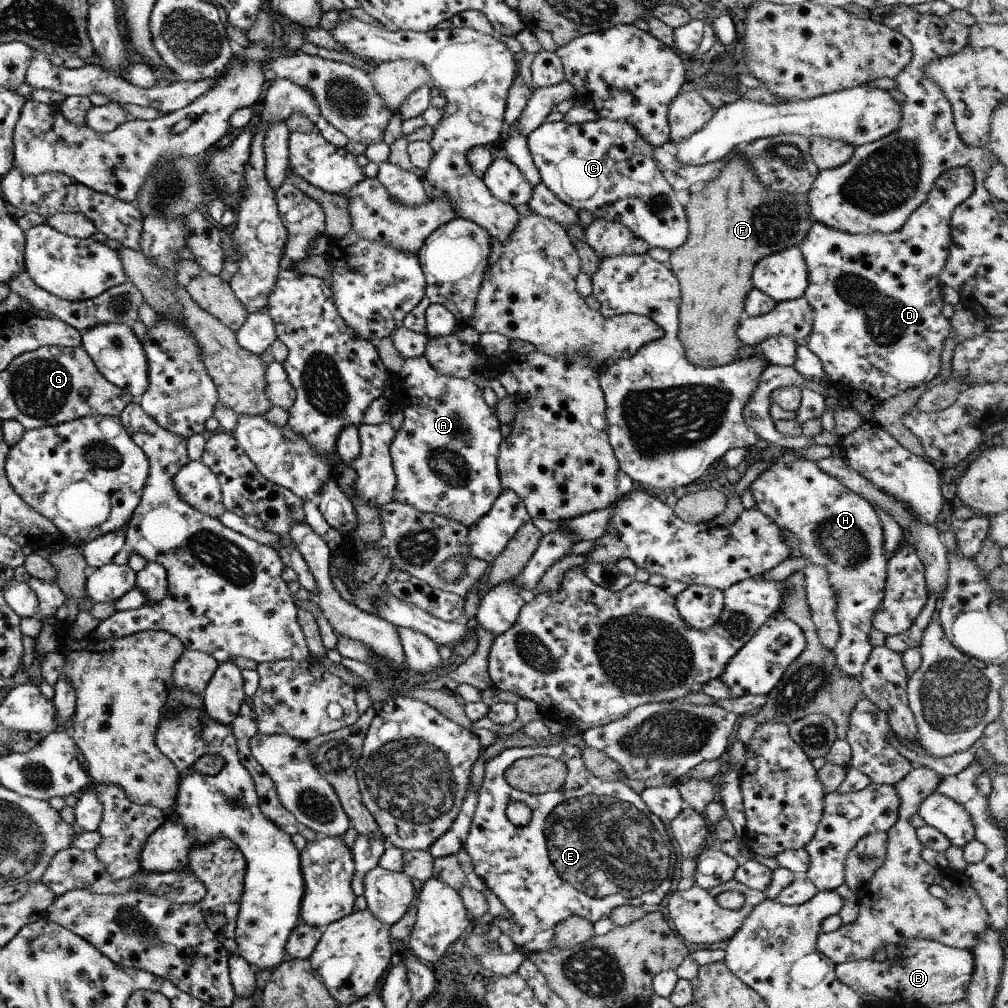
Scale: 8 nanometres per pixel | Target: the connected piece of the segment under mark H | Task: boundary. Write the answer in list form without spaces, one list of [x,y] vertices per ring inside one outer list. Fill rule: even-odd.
[[[784,449],[769,468],[749,483],[748,489],[757,510],[769,517],[780,529],[793,532],[799,539],[799,549],[794,553],[805,556],[808,564],[819,565],[826,570],[836,596],[836,619],[840,626],[840,637],[832,648],[834,661],[842,673],[857,678],[865,669],[872,651],[867,634],[872,629],[870,622],[873,611],[880,605],[886,579],[888,558],[882,545],[882,526],[876,510],[865,499],[837,482],[835,477],[823,472],[815,461],[797,457],[792,449]]]

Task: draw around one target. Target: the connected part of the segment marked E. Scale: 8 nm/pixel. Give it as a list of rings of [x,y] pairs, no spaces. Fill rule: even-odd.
[[[554,742],[546,747],[513,747],[502,750],[498,755],[495,755],[491,760],[484,763],[483,781],[481,782],[481,787],[476,792],[476,797],[476,807],[470,820],[463,848],[471,859],[472,871],[481,878],[485,883],[485,886],[495,894],[499,899],[499,902],[505,906],[510,914],[507,919],[489,918],[487,924],[495,925],[499,928],[501,933],[506,934],[511,939],[511,942],[513,942],[515,951],[521,953],[525,958],[531,953],[546,951],[553,947],[553,927],[568,916],[579,915],[580,917],[586,918],[590,923],[593,923],[600,918],[608,918],[610,912],[615,909],[616,906],[637,902],[641,905],[657,907],[661,900],[665,898],[665,894],[669,892],[669,888],[671,888],[669,882],[672,876],[672,864],[675,850],[664,836],[665,831],[661,821],[659,821],[647,806],[643,804],[641,797],[625,785],[624,779],[604,781],[593,776],[583,764],[582,750],[574,745],[568,744],[567,742]],[[537,755],[557,758],[557,760],[561,761],[566,766],[566,777],[561,788],[554,791],[547,791],[546,793],[529,794],[509,786],[504,777],[505,769],[508,766],[511,766],[513,761]],[[510,802],[522,802],[523,804],[526,804],[527,808],[531,811],[531,818],[523,826],[513,826],[513,824],[507,820],[505,808],[507,808],[507,804]]]

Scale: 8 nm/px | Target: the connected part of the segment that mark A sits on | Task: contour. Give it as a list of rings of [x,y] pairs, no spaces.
[[[423,355],[404,359],[397,379],[404,398],[407,398],[407,406],[402,410],[400,429],[388,448],[396,480],[392,500],[422,513],[453,519],[469,528],[489,512],[503,489],[496,469],[497,451],[502,442],[498,429],[500,422],[484,401],[482,390],[471,380],[439,374]]]

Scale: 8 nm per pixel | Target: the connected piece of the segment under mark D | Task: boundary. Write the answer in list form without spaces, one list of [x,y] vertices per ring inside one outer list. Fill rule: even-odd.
[[[955,167],[954,169],[941,173],[934,181],[931,190],[928,192],[927,198],[915,209],[903,225],[898,227],[895,232],[889,234],[869,233],[869,234],[849,234],[841,231],[827,228],[821,223],[812,221],[807,229],[803,240],[798,244],[797,248],[802,254],[807,271],[807,286],[804,292],[805,300],[809,303],[812,310],[812,325],[807,335],[807,343],[805,346],[812,352],[821,362],[822,369],[828,378],[831,388],[840,397],[849,401],[858,400],[863,402],[867,400],[874,405],[891,398],[894,394],[900,393],[907,389],[915,389],[919,384],[929,382],[932,378],[937,378],[939,370],[941,370],[941,350],[942,342],[949,336],[950,322],[941,314],[943,299],[941,289],[943,285],[939,282],[939,273],[946,261],[946,254],[951,242],[950,237],[950,216],[952,210],[963,202],[974,189],[974,176],[969,167]]]

